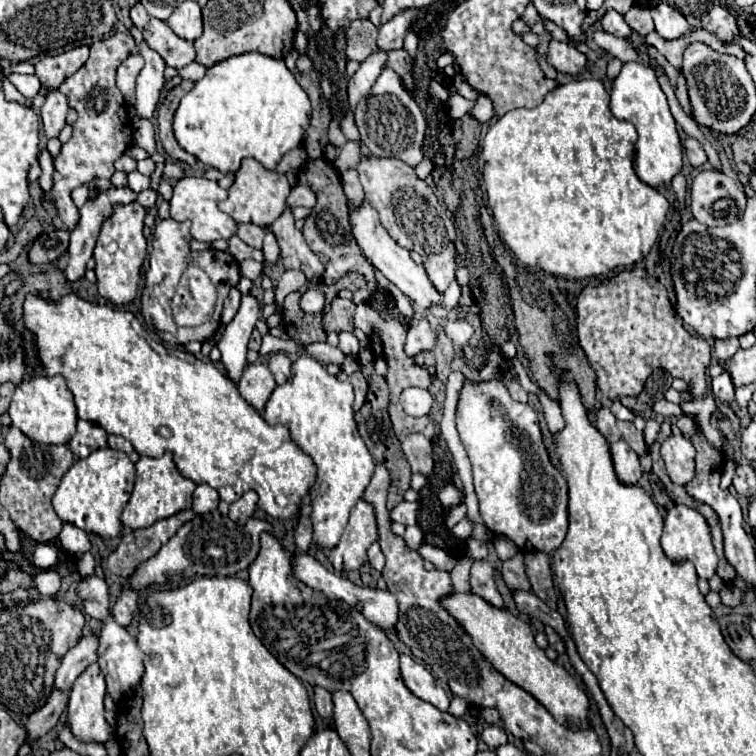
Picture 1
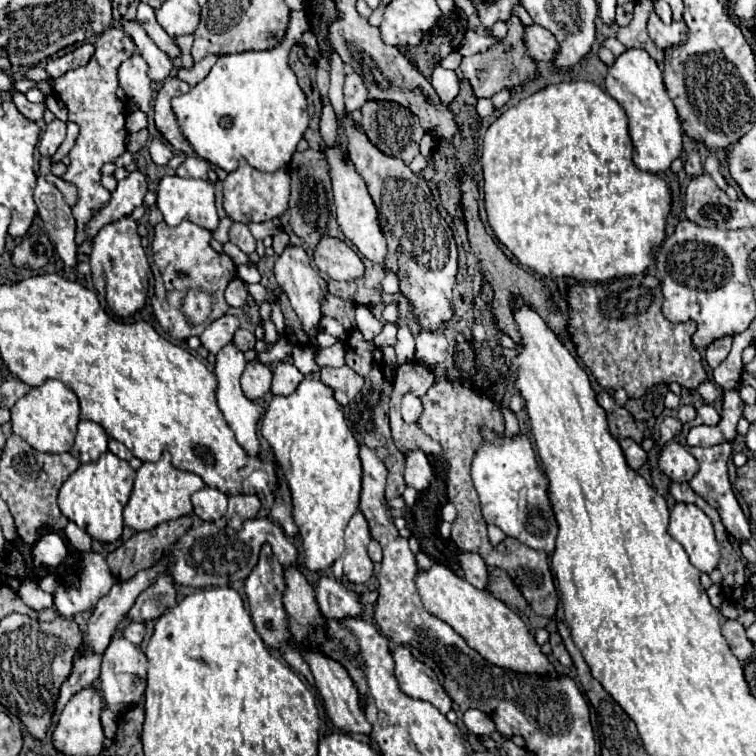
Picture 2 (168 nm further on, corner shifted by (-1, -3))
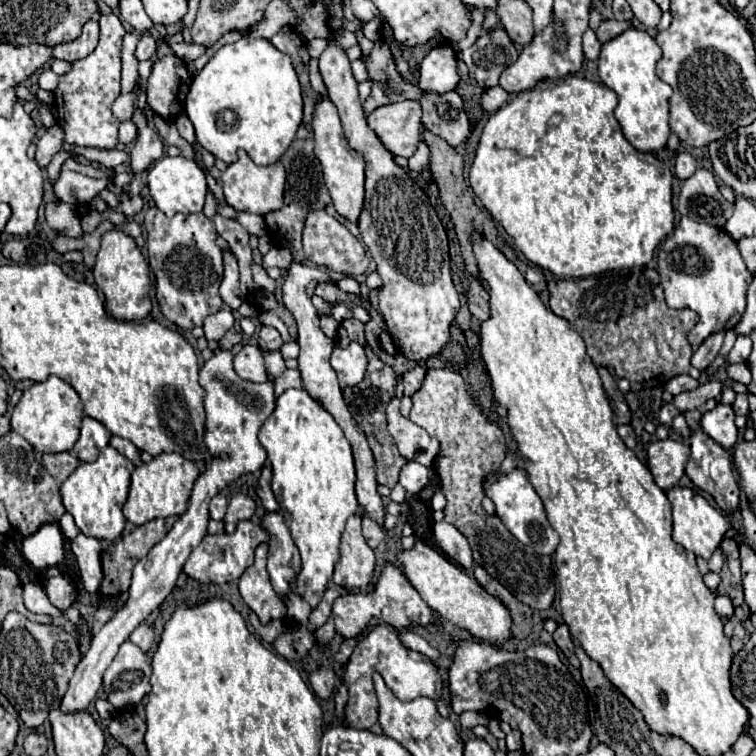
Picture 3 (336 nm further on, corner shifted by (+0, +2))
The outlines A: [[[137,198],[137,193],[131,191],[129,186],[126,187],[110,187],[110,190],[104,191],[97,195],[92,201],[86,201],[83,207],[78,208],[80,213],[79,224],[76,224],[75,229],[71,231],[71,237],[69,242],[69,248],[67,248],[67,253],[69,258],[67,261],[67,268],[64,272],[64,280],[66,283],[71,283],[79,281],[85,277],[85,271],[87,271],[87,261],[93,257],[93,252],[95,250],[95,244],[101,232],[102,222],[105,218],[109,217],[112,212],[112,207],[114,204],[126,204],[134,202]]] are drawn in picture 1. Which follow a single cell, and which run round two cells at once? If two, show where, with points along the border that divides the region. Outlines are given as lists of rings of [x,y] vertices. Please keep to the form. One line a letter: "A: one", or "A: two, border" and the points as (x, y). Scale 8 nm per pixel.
A: one

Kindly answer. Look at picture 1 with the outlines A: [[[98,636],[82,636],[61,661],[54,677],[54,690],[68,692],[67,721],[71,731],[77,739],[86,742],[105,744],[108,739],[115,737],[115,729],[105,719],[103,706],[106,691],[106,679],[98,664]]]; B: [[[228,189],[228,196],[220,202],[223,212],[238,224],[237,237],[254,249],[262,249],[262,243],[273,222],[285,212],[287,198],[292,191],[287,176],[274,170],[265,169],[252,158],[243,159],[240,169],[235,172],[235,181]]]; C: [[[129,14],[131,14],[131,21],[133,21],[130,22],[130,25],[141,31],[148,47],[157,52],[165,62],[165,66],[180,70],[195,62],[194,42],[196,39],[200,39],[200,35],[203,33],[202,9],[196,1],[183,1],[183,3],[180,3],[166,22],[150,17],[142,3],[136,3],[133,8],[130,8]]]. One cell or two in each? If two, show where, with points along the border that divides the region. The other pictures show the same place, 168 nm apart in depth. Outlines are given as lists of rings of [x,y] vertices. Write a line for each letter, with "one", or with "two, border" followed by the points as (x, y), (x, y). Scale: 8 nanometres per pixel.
A: two, border (97, 662), (91, 662), (76, 677), (69, 692)
B: two, border (238, 224), (251, 223), (266, 229)
C: two, border (166, 22), (178, 36), (193, 42)

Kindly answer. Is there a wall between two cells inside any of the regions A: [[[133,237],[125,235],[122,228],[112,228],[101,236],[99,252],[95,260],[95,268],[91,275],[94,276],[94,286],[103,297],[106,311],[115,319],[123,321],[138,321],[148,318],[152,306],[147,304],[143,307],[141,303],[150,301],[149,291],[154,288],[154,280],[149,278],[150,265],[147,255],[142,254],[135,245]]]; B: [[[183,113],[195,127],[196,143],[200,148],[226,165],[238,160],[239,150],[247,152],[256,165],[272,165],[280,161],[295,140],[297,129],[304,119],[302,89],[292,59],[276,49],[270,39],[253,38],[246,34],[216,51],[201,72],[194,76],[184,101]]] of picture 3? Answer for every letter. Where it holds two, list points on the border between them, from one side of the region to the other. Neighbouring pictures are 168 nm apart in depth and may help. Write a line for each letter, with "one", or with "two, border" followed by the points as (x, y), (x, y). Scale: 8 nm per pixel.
A: one
B: one

